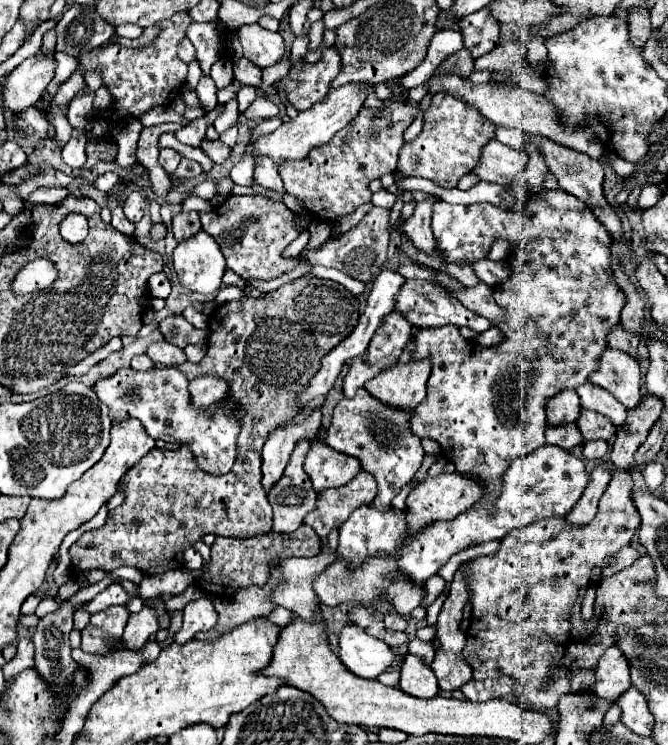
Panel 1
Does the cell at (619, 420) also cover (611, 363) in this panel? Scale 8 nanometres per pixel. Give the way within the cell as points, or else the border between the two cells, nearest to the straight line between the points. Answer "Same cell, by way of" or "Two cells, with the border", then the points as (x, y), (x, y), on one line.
Two cells, with the border (589, 380), (590, 383), (609, 391), (627, 410)

